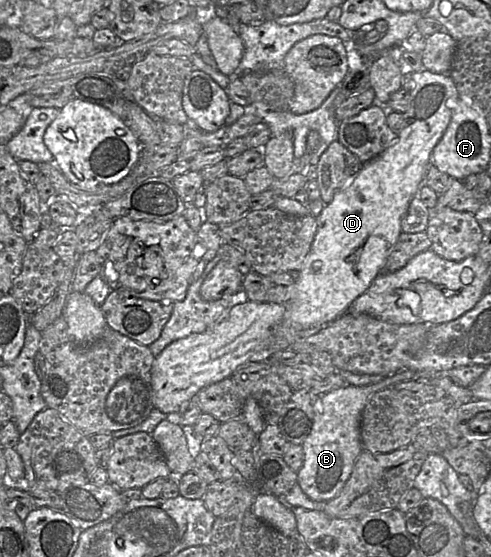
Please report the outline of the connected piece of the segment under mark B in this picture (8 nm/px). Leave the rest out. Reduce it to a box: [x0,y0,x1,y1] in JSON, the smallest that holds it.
[297,384,372,501]

